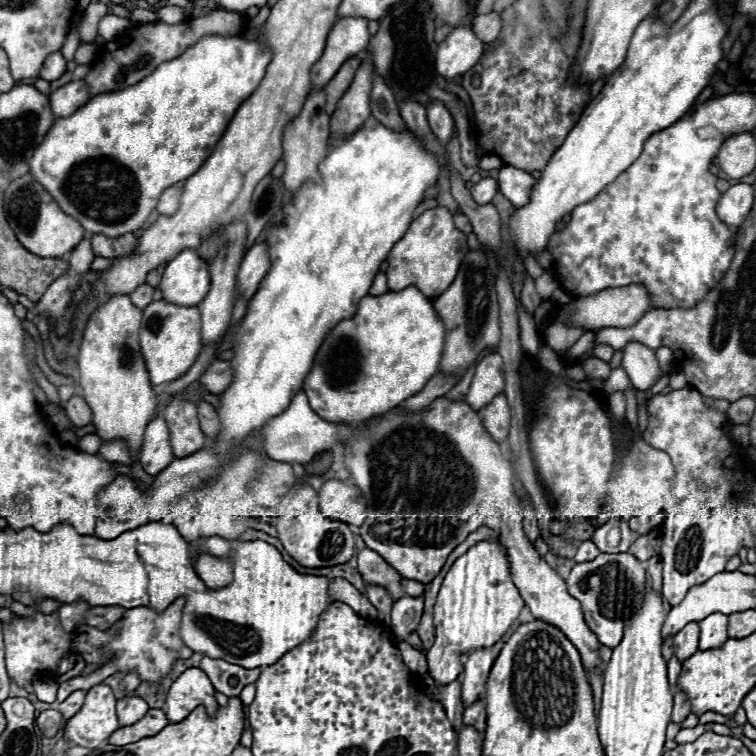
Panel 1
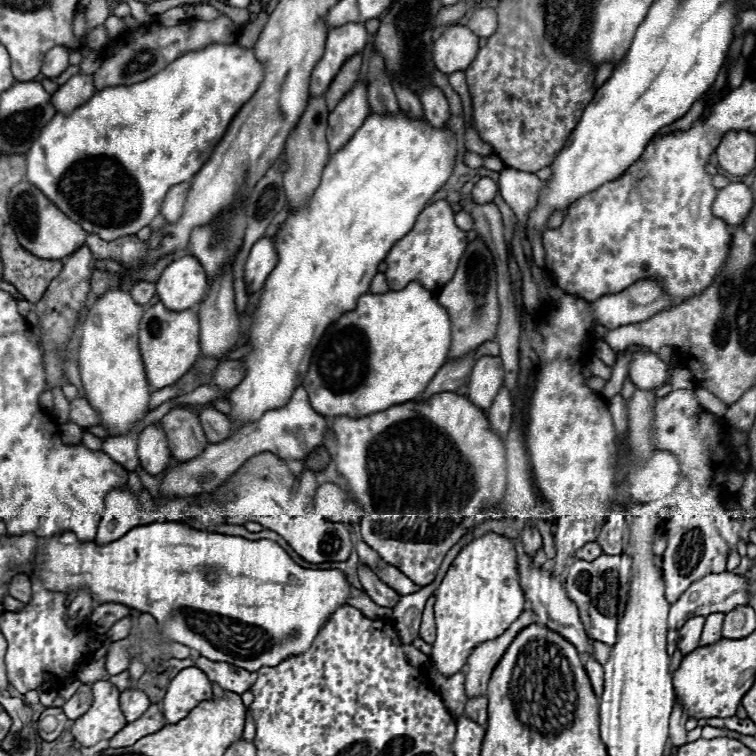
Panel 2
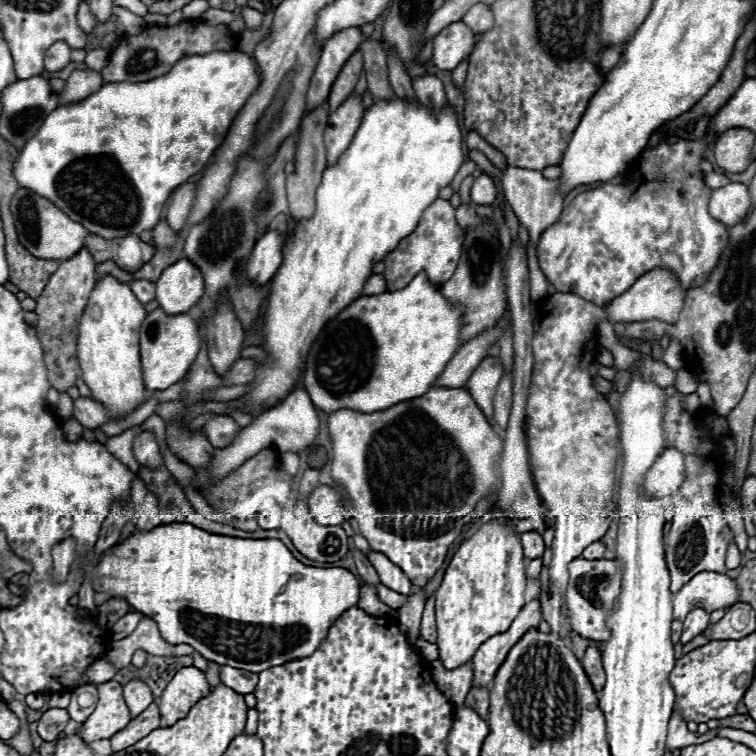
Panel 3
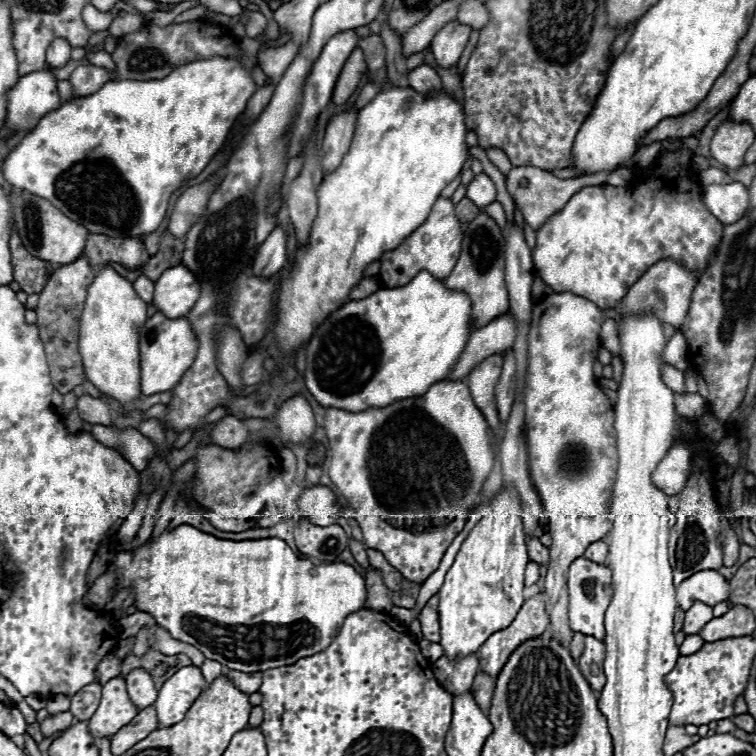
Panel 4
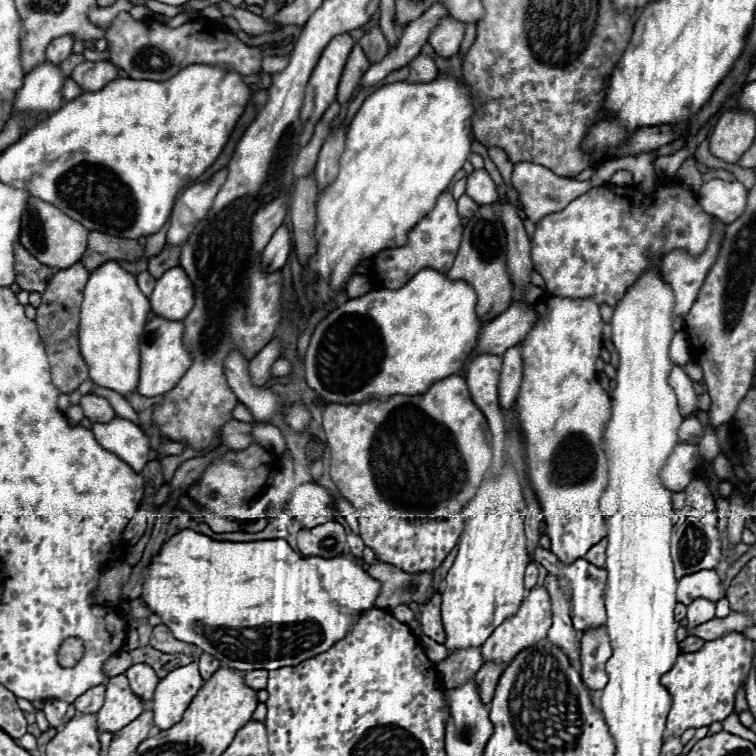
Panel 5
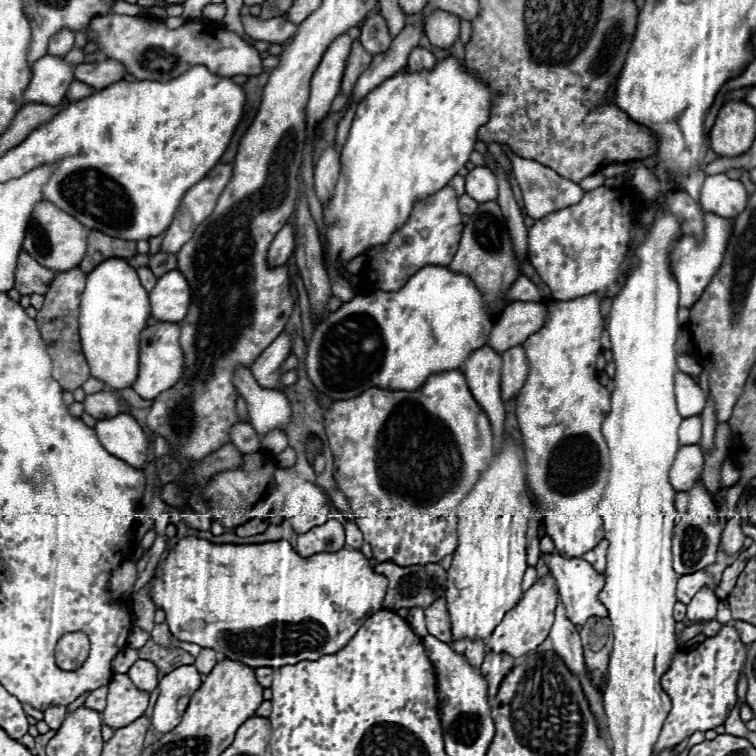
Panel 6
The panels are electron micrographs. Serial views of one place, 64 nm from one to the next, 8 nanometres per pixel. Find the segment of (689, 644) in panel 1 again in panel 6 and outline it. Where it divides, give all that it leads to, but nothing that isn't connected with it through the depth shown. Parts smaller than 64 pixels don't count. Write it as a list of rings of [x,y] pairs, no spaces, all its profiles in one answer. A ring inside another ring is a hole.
[[[704,590],[698,592],[692,602],[688,604],[688,614],[686,618],[690,622],[706,622],[706,620],[714,620],[716,616],[716,606],[718,606],[718,598],[712,590]]]

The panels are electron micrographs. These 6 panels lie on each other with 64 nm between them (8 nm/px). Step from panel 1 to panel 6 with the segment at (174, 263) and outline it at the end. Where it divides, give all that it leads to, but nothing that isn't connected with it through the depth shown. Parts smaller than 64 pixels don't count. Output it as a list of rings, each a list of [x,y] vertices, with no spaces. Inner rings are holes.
[[[180,270],[166,272],[150,292],[152,316],[162,322],[184,320],[190,306],[190,286]]]

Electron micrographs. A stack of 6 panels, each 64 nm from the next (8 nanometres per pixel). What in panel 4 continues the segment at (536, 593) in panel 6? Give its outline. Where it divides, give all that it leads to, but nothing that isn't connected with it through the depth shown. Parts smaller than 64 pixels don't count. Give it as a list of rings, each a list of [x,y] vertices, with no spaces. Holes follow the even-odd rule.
[[[542,594],[532,596],[526,600],[514,618],[514,622],[500,630],[494,632],[476,652],[478,656],[478,672],[486,672],[488,676],[496,676],[500,668],[506,664],[508,656],[528,638],[540,636],[544,628],[548,626],[550,618],[544,610],[544,600]]]

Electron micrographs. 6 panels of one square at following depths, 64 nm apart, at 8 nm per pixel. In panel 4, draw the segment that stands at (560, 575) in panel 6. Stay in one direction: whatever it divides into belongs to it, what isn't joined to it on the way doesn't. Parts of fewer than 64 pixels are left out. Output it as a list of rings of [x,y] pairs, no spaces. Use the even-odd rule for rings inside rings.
[[[526,536],[526,548],[528,548],[528,556],[530,560],[538,562],[538,564],[548,564],[548,548],[536,538],[536,536]],[[586,558],[576,560],[580,562],[580,576],[576,566],[574,570],[570,570],[570,580],[568,580],[568,588],[570,588],[570,602],[568,602],[568,620],[570,620],[570,628],[574,632],[580,632],[584,636],[594,636],[598,640],[602,640],[606,636],[604,632],[604,612],[612,600],[612,592],[610,592],[610,582],[612,582],[612,570],[604,564],[598,562],[590,562]],[[576,586],[576,590],[574,590]]]

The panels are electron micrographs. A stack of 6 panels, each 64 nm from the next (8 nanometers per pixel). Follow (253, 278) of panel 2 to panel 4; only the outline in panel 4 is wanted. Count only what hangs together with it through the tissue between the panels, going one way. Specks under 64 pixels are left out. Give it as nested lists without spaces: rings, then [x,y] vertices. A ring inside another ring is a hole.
[[[274,228],[268,238],[258,246],[252,262],[252,272],[258,278],[270,278],[286,262],[286,234],[282,228]]]

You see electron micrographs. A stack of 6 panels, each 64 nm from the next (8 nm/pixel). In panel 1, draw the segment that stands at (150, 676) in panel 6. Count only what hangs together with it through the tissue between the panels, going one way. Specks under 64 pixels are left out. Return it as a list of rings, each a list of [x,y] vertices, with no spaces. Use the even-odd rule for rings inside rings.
[[[124,696],[116,704],[116,716],[118,716],[120,728],[136,724],[140,718],[144,718],[146,712],[148,712],[148,704],[136,696]]]

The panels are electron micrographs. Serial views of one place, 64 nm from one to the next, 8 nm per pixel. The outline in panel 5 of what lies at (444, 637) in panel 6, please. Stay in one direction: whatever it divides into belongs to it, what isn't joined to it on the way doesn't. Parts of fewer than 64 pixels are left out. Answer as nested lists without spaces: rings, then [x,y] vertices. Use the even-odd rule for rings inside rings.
[[[432,596],[430,602],[426,602],[424,608],[422,608],[420,624],[422,624],[422,630],[424,630],[424,634],[428,638],[432,638],[432,640],[442,644],[446,640],[446,634],[444,634],[442,616],[440,616],[440,604],[442,604],[442,598],[440,596]]]

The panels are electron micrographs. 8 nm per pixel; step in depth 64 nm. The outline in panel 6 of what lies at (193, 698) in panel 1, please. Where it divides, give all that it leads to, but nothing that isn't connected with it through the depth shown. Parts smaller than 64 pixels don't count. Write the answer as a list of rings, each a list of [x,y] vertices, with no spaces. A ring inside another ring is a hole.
[[[180,666],[160,680],[160,692],[152,714],[152,726],[160,734],[166,734],[176,724],[180,724],[182,714],[188,708],[188,702],[192,694],[200,688],[200,684],[202,676],[196,670],[196,666]]]

